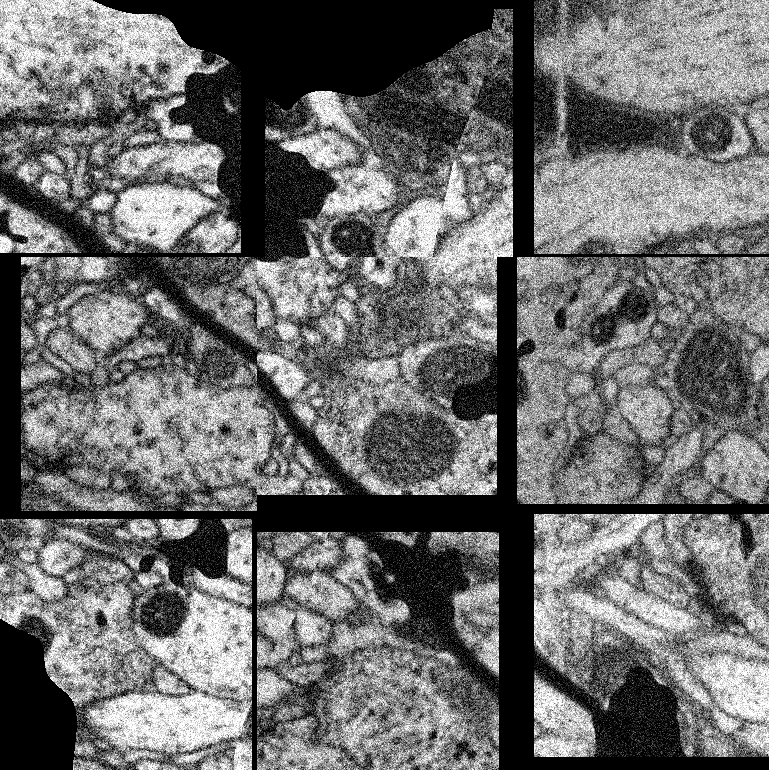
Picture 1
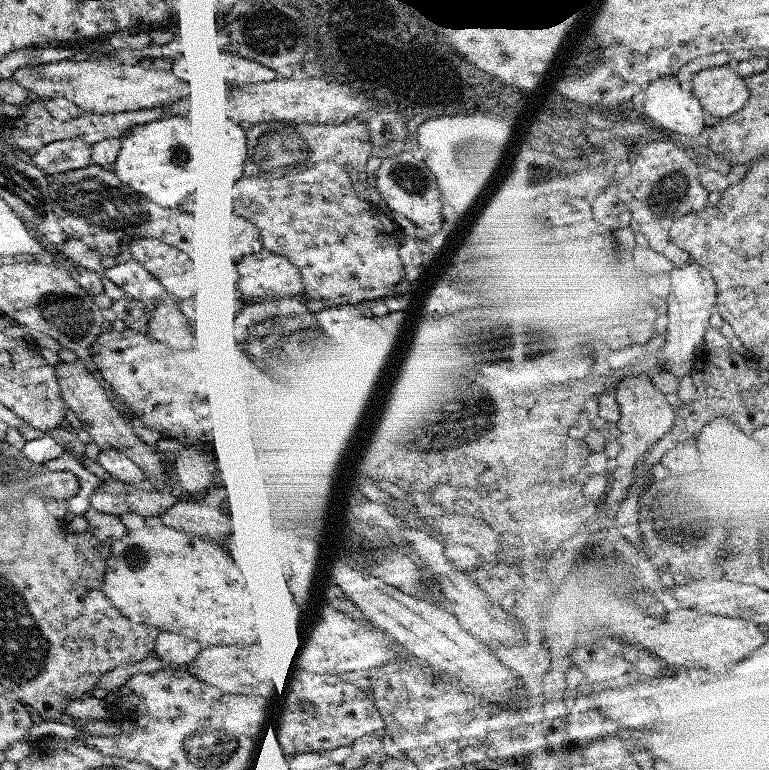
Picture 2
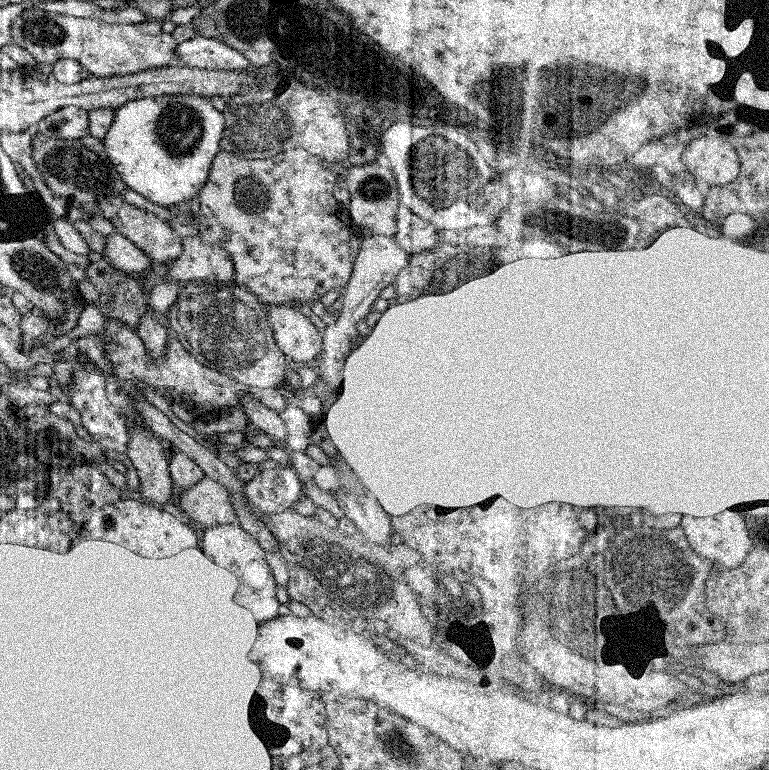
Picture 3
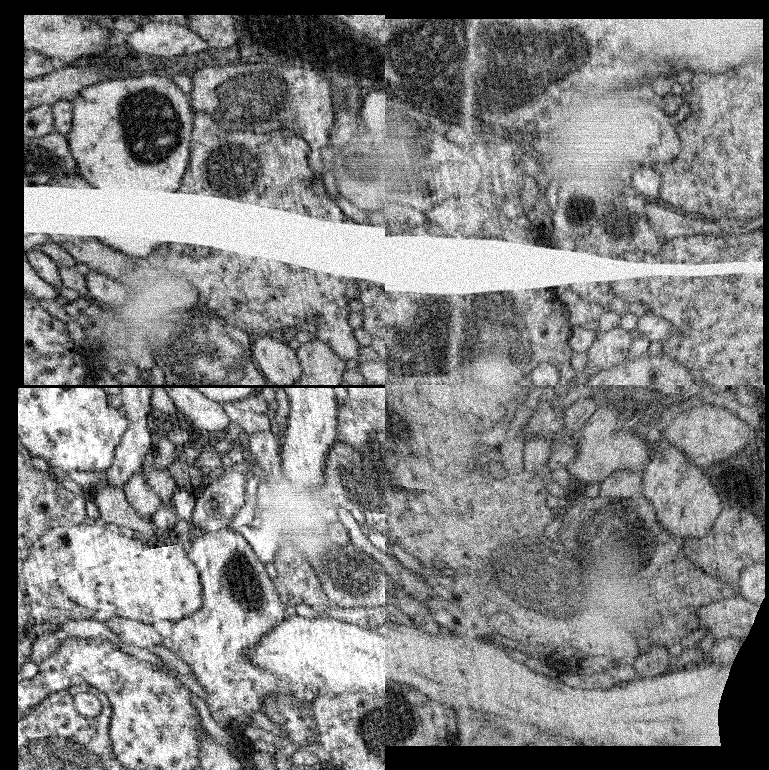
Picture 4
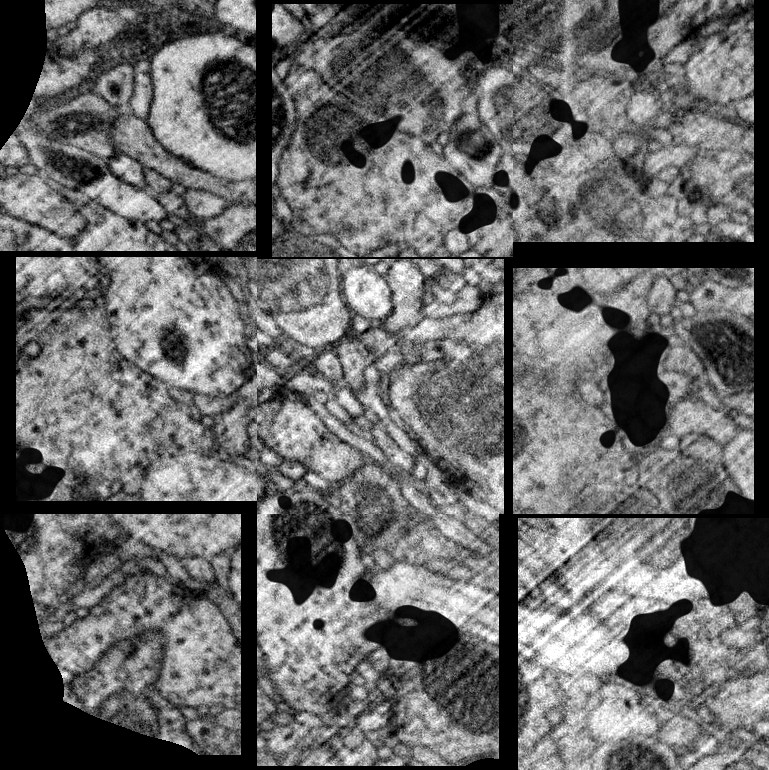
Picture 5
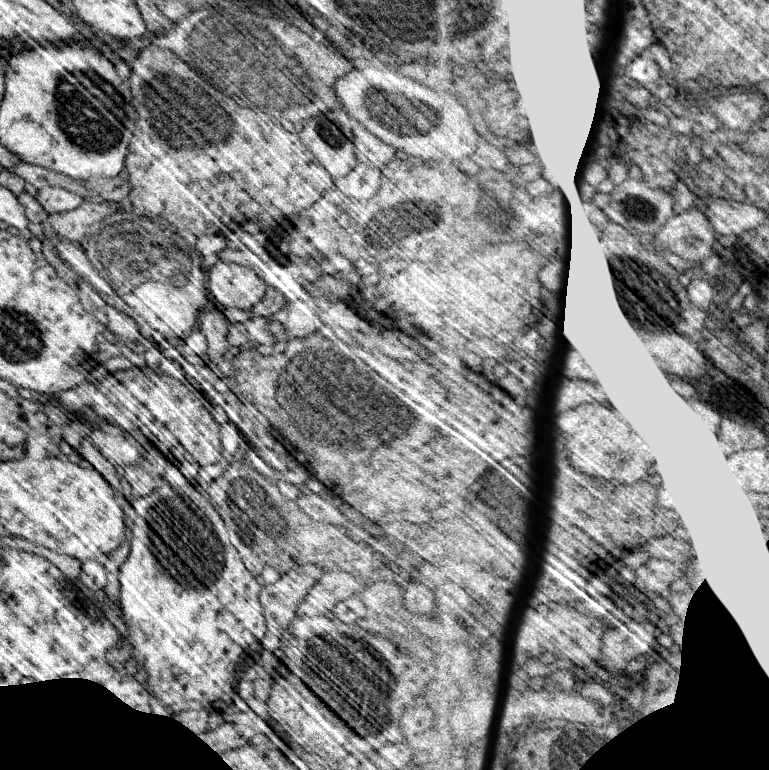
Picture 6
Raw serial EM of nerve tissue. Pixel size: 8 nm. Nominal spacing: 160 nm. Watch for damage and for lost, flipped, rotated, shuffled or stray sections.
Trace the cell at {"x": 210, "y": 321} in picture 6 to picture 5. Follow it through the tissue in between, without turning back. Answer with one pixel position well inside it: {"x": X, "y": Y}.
{"x": 353, "y": 356}

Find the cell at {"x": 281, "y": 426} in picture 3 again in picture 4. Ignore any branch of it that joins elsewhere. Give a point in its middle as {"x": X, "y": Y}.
{"x": 210, "y": 416}

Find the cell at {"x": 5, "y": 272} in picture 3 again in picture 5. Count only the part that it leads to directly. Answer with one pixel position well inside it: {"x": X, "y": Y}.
{"x": 29, "y": 198}

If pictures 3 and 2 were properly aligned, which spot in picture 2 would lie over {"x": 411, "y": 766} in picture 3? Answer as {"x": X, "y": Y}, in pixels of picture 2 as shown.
{"x": 460, "y": 738}

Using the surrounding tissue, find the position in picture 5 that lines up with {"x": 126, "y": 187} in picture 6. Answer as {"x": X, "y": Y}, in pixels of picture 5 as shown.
{"x": 286, "y": 199}

